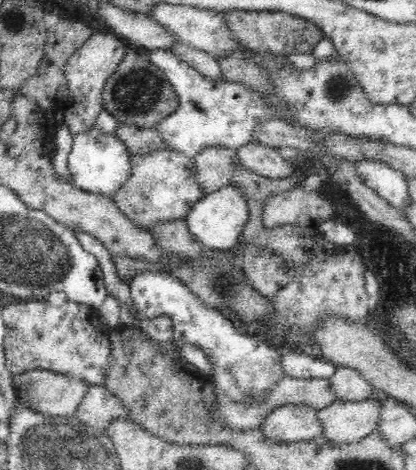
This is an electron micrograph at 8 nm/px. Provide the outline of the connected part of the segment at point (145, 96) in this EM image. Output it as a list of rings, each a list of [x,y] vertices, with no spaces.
[[[130,46],[117,70],[107,79],[102,92],[103,109],[111,113],[118,124],[138,128],[157,129],[160,121],[174,113],[179,97],[166,74],[146,56],[140,56],[137,48]]]

